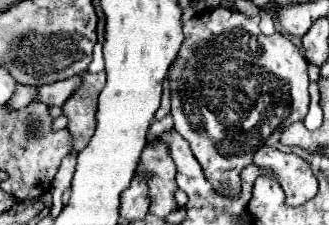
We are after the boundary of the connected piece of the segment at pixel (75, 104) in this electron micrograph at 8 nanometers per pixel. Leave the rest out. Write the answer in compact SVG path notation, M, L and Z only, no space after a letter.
M84 72L80 86L62 106L62 114L68 118L66 130L72 136L70 154L78 154L82 148L86 148L96 130L96 106L102 86L104 86L104 74Z

